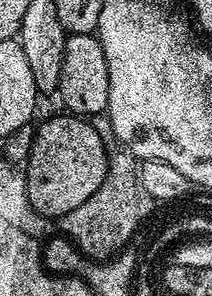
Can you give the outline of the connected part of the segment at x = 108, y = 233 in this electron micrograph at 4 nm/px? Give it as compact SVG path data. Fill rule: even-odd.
M104 114L92 117L91 121L97 134L101 137L102 144L107 148L105 180L92 198L61 218L62 228L60 229L70 235L83 255L102 262L110 259L128 245L126 243L150 216L155 207L155 201L140 185L136 157L132 156L120 143L113 132L111 120ZM113 226L115 226L115 230L101 230Z

